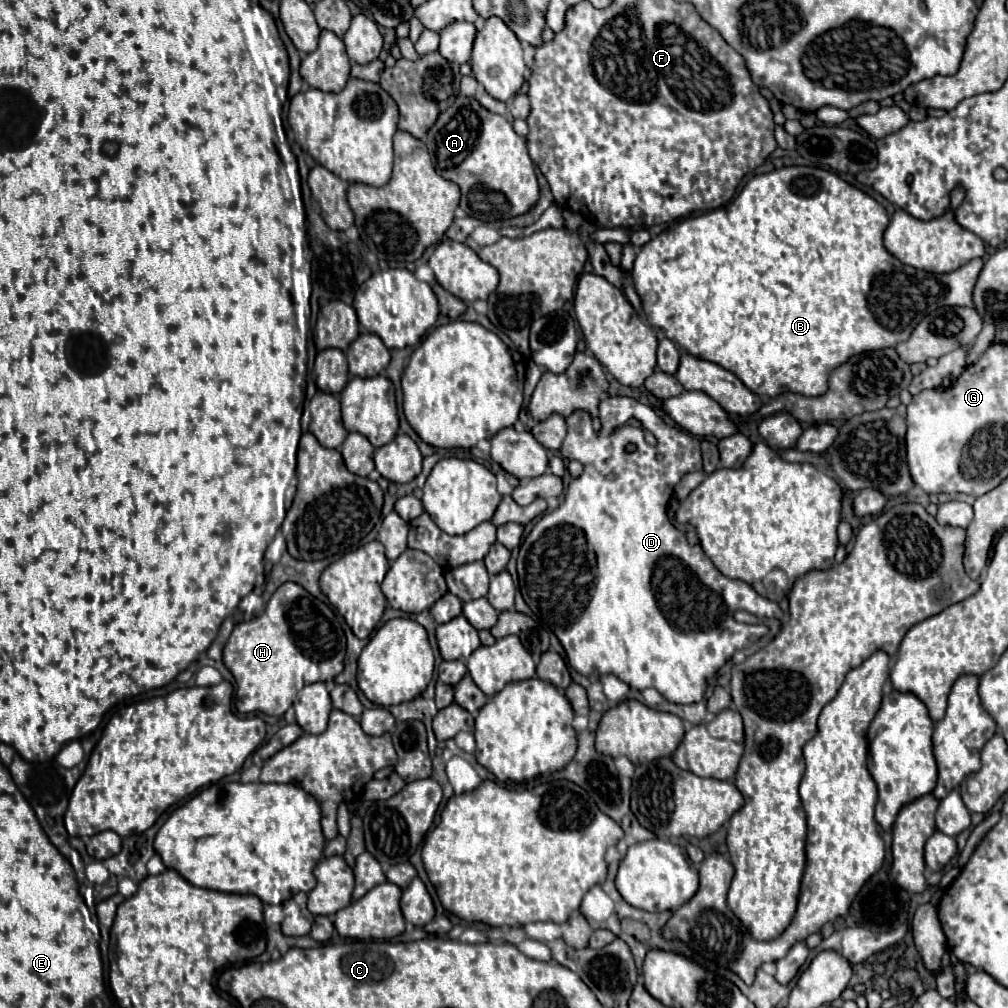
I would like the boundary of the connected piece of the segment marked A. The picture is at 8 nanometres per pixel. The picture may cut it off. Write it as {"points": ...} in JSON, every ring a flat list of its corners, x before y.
{"points":[[459,96,425,136,439,176,461,188,461,208,467,216,495,222,527,214,539,200,539,186,525,138,499,114,487,112,475,98]]}

